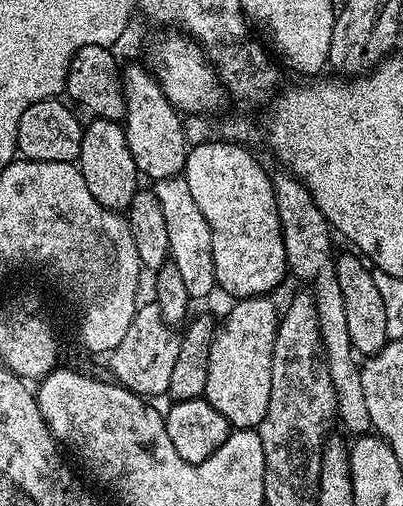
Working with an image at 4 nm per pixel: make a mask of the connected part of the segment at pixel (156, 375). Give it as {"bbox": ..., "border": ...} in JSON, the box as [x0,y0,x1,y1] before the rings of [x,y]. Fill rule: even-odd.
{"bbox":[108,302,180,398],"border":[[[155,302],[142,303],[138,307],[131,326],[127,326],[127,334],[123,334],[123,342],[108,353],[109,368],[113,371],[112,379],[130,392],[142,398],[153,398],[166,391],[171,378],[171,366],[175,366],[175,358],[179,358],[180,335],[169,328],[161,307]]]}

